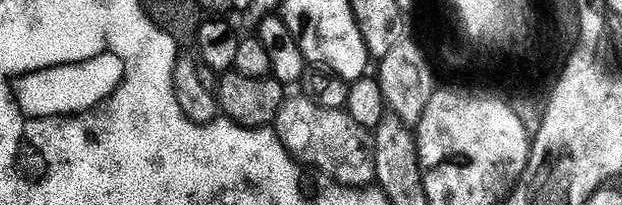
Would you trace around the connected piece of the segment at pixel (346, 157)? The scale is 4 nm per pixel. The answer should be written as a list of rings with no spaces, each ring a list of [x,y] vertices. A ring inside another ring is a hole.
[[[303,95],[289,96],[276,116],[274,132],[301,166],[325,173],[329,182],[364,189],[377,180],[373,134],[354,123],[345,110],[318,107]]]

